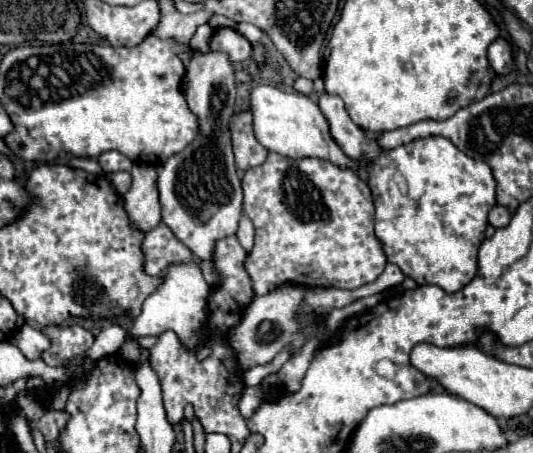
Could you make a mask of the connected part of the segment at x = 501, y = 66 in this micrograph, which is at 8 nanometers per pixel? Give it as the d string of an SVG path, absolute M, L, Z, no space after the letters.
M498 37L488 47L488 59L498 75L510 73L510 69L512 69L512 45L506 39Z

